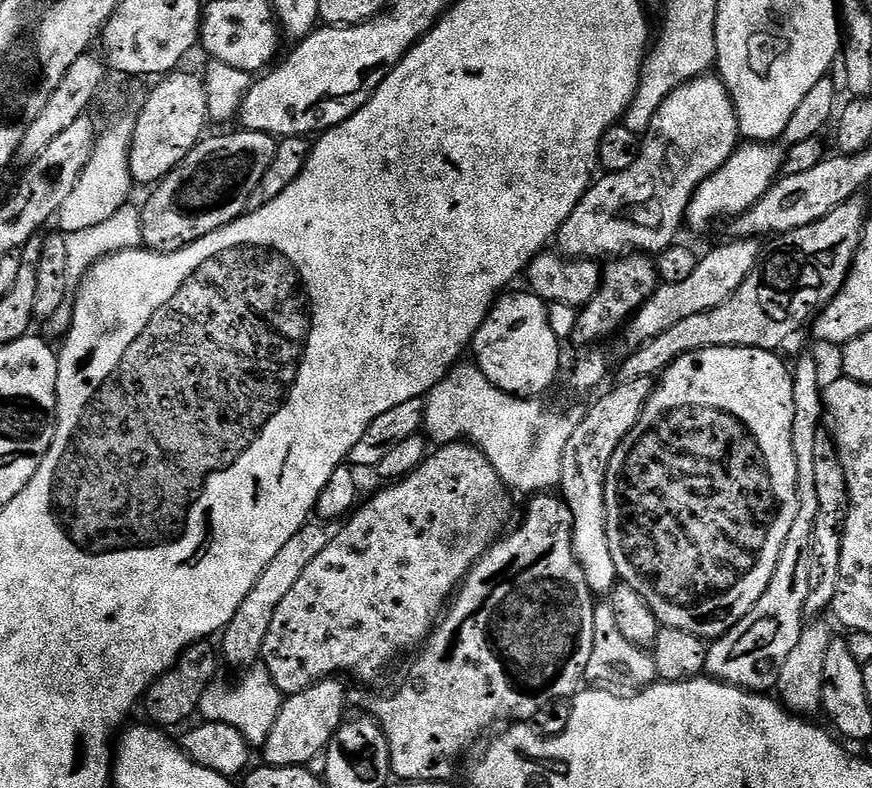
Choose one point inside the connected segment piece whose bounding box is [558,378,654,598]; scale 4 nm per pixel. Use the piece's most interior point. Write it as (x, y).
(587, 456)

